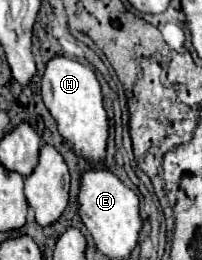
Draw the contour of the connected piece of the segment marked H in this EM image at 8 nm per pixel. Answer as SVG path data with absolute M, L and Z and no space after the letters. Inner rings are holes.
M52 57L46 63L40 87L42 99L52 117L58 121L58 131L68 141L68 145L84 159L90 159L94 163L104 161L108 141L108 117L102 105L102 91L94 71L68 57Z

